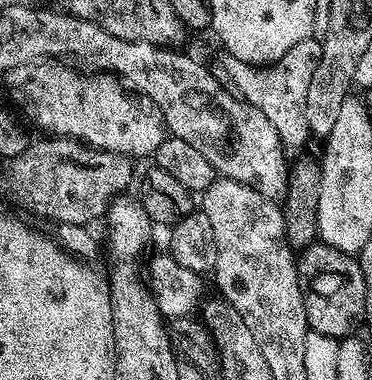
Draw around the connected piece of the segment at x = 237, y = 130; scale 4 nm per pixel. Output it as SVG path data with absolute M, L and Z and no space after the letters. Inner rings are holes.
M222 89L217 92L216 106L228 120L228 127L235 143L231 151L229 148L226 157L218 160L217 174L248 185L253 191L260 192L265 199L281 200L286 194L291 173L291 168L288 164L286 165L288 152L283 147L276 129L272 127L272 121L268 121L268 117L264 117L264 113L260 113L260 109L256 109L250 103L235 97L229 90L227 91Z

